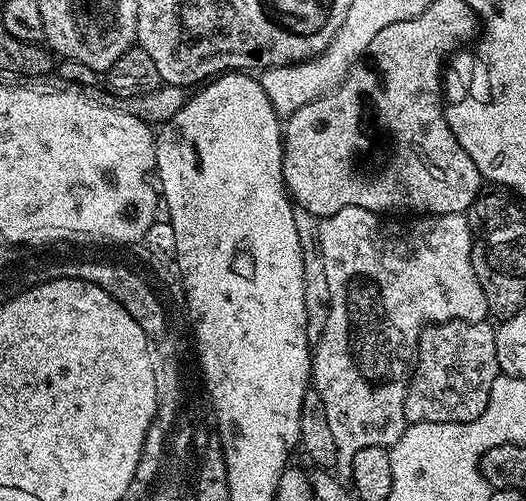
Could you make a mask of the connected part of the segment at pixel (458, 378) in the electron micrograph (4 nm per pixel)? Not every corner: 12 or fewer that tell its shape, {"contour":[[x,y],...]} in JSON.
{"contour":[[487,320],[424,326],[405,422],[461,425],[501,376]]}

